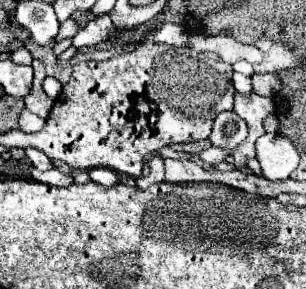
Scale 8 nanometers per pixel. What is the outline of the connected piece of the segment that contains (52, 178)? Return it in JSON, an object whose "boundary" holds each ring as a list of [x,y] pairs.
{"boundary":[[[30,167],[30,169],[28,169],[28,175],[30,175],[34,181],[48,183],[48,185],[52,185],[52,187],[60,187],[60,189],[72,185],[72,177],[66,175],[66,173],[62,173],[62,171],[58,171],[58,169],[50,169],[50,171],[42,173],[42,171],[38,171],[36,167]]]}

